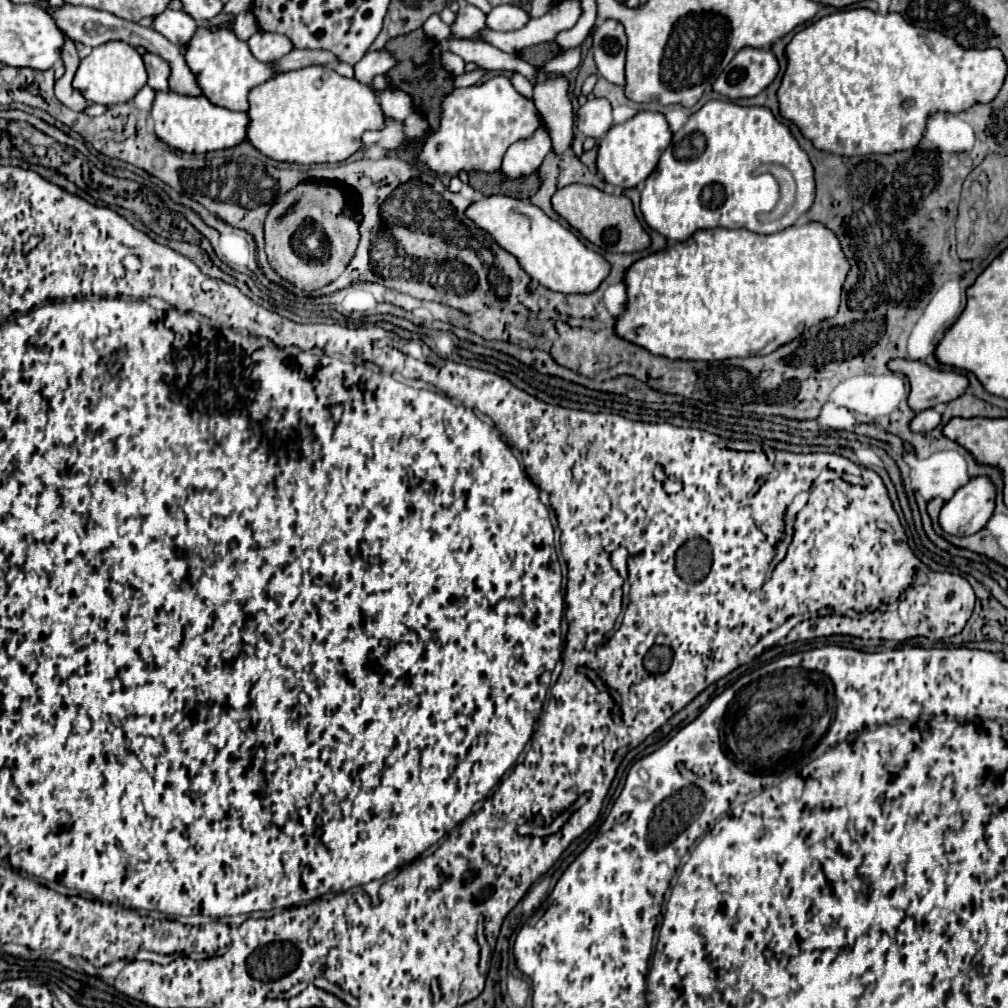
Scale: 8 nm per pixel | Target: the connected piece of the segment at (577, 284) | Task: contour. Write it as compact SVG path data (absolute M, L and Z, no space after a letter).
M489 196L469 206L467 216L479 228L487 230L501 248L511 252L533 280L549 290L563 294L591 294L611 272L611 264L599 252L587 248L569 228L551 220L529 200Z

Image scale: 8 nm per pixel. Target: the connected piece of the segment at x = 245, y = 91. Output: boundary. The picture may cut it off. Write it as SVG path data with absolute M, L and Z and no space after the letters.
M221 24L221 26L223 26L223 28L221 28L219 32L207 32L207 30L203 32L203 26L201 26L201 28L195 32L193 40L187 42L185 60L189 60L187 66L189 66L191 72L195 74L197 84L199 84L199 88L203 90L203 94L205 94L213 104L223 106L223 108L227 108L227 110L243 110L243 112L245 112L245 110L249 110L249 100L247 100L249 92L251 92L255 86L259 86L259 84L263 84L263 82L271 80L271 78L273 78L275 74L279 74L279 72L275 70L273 64L259 62L259 60L251 54L247 42L239 40L239 38L227 28L227 24Z

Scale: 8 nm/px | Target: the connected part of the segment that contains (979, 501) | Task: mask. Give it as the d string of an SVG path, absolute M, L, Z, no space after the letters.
M977 476L945 502L939 524L947 534L969 536L979 532L995 510L997 488L989 476Z

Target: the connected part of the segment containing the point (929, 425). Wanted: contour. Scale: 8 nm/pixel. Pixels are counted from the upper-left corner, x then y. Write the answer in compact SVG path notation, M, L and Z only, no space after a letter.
M929 408L925 412L919 412L913 418L913 430L915 432L929 432L933 428L937 428L941 424L941 412L937 412L935 408Z

